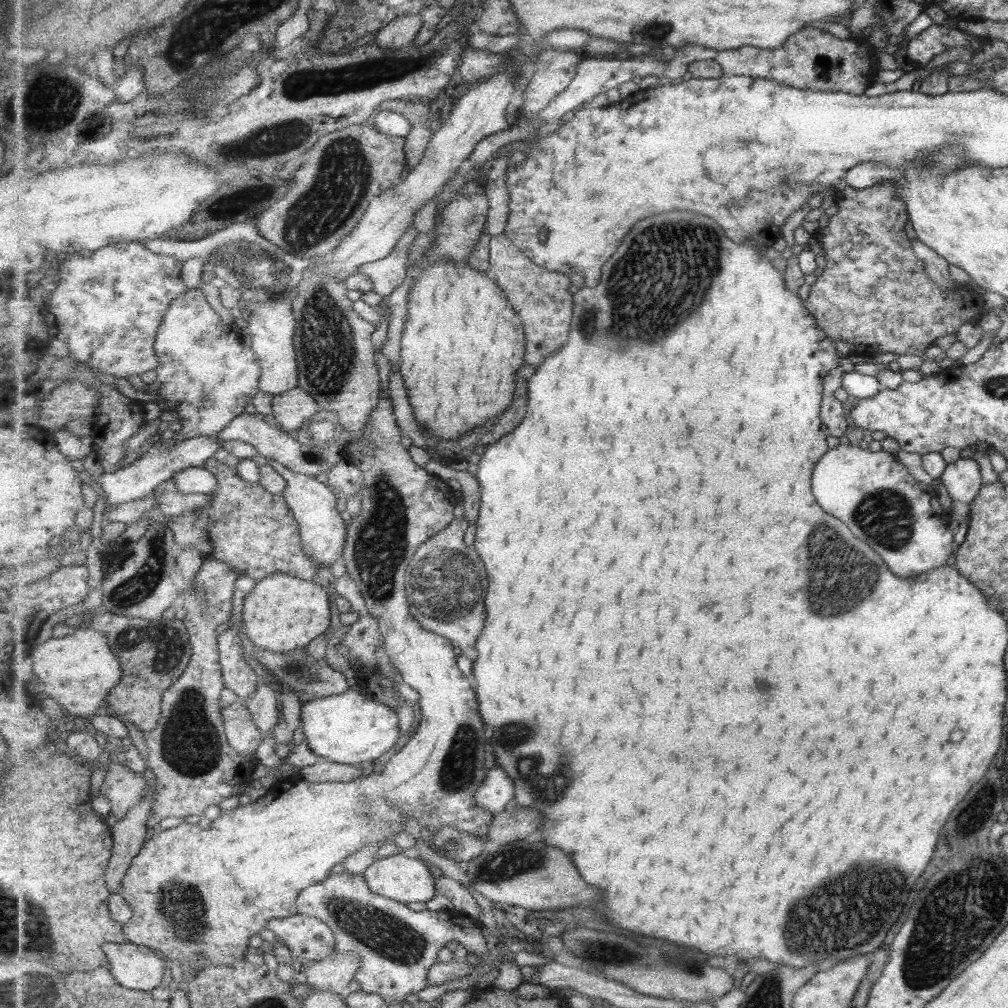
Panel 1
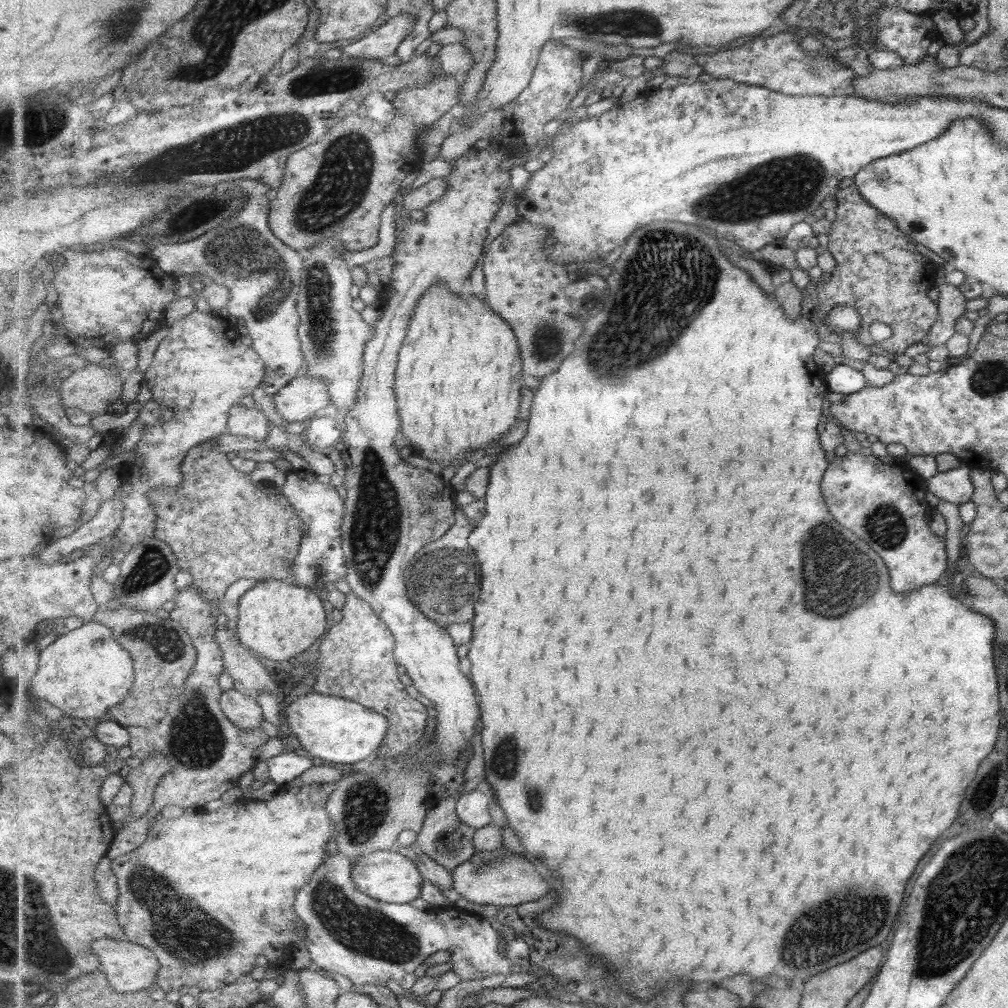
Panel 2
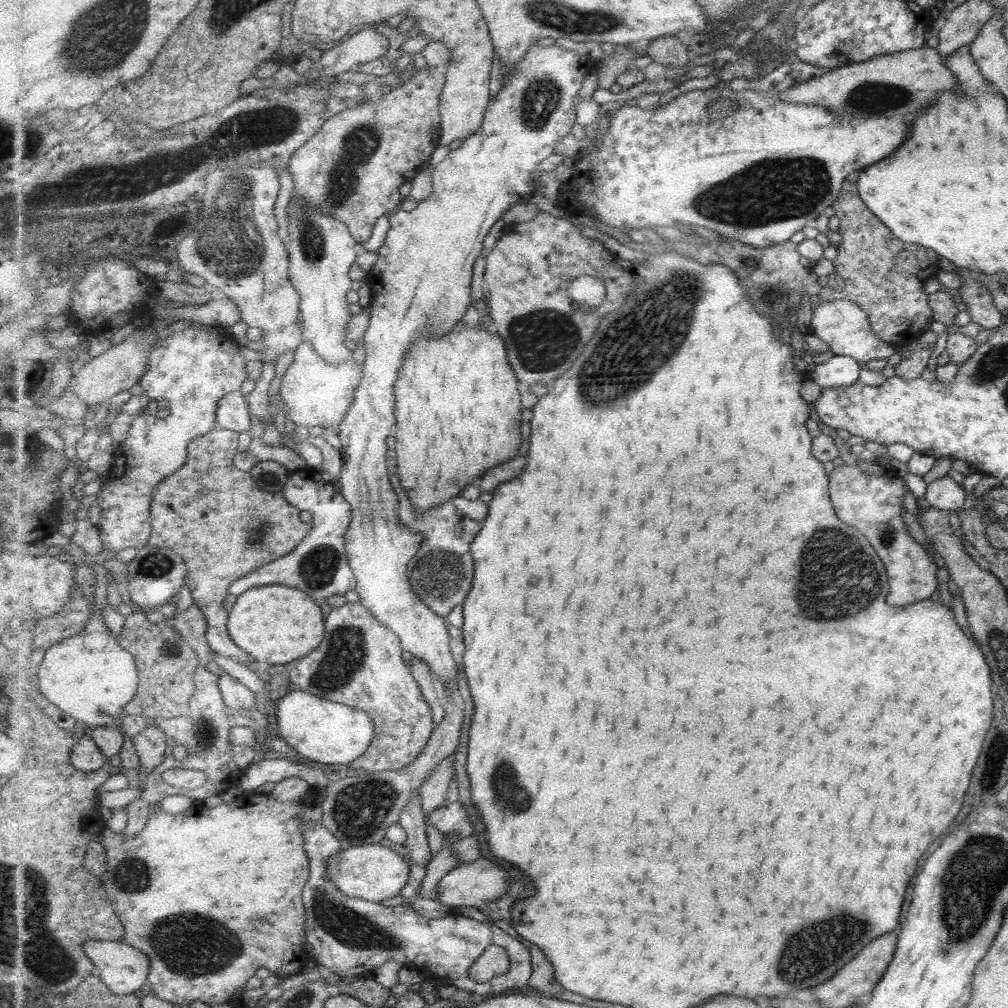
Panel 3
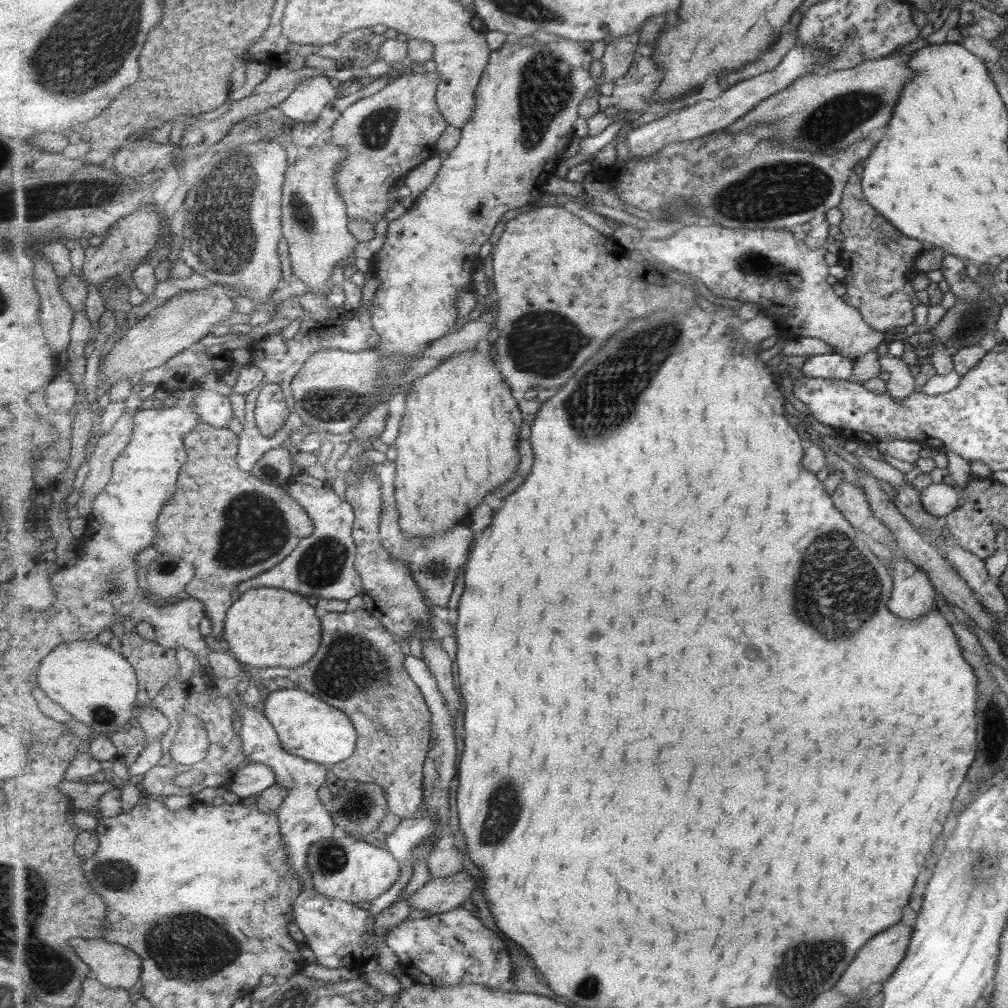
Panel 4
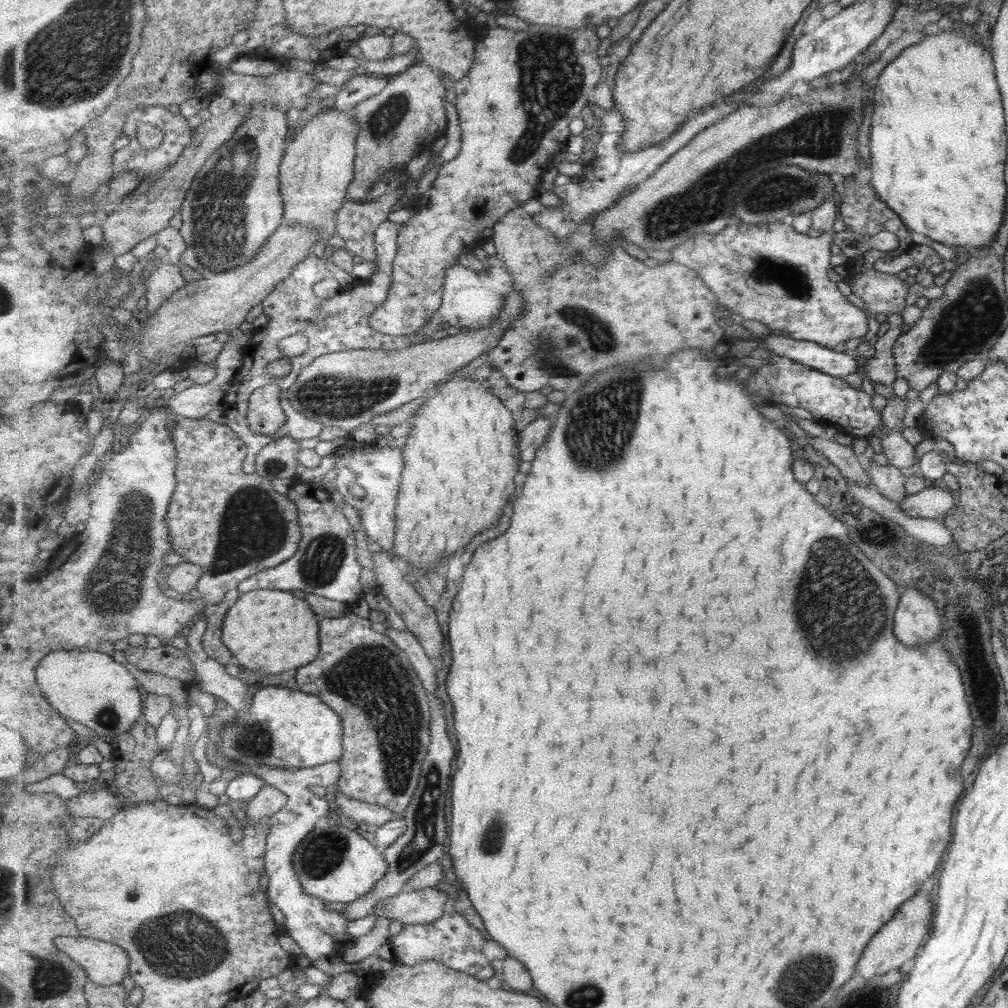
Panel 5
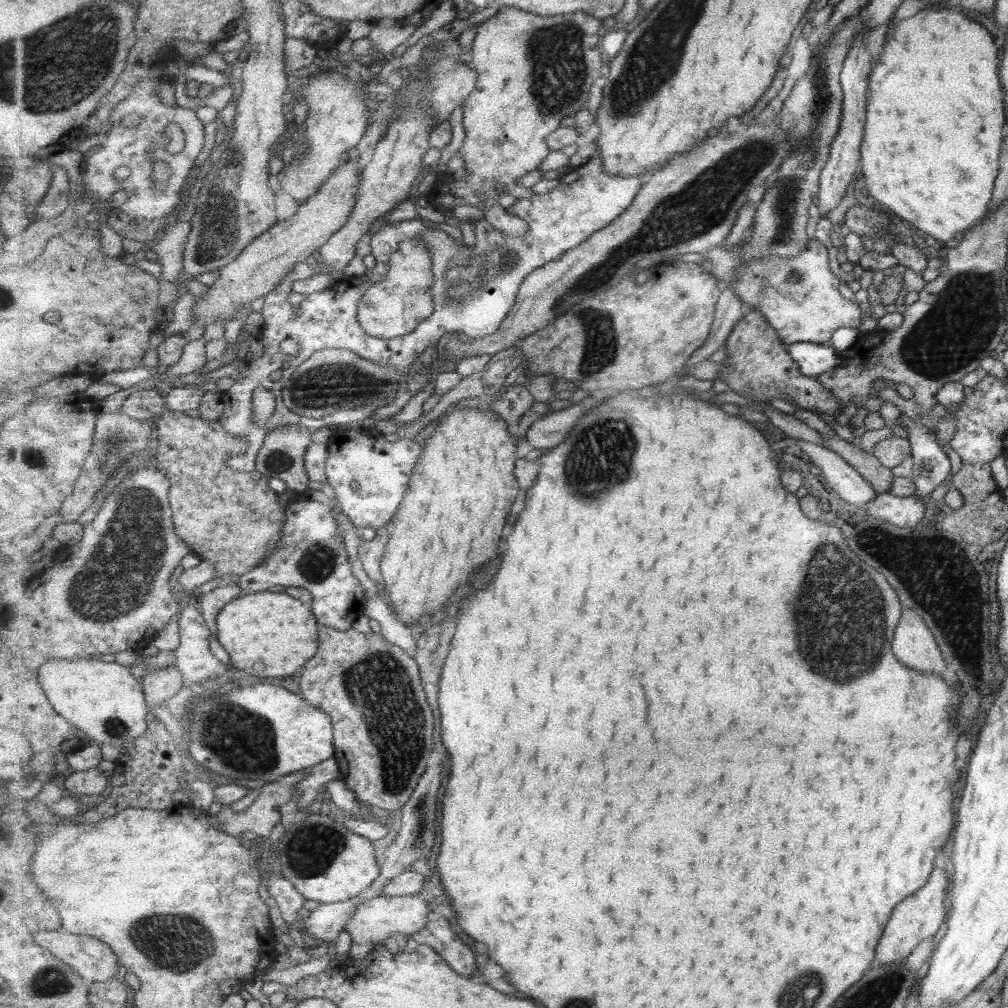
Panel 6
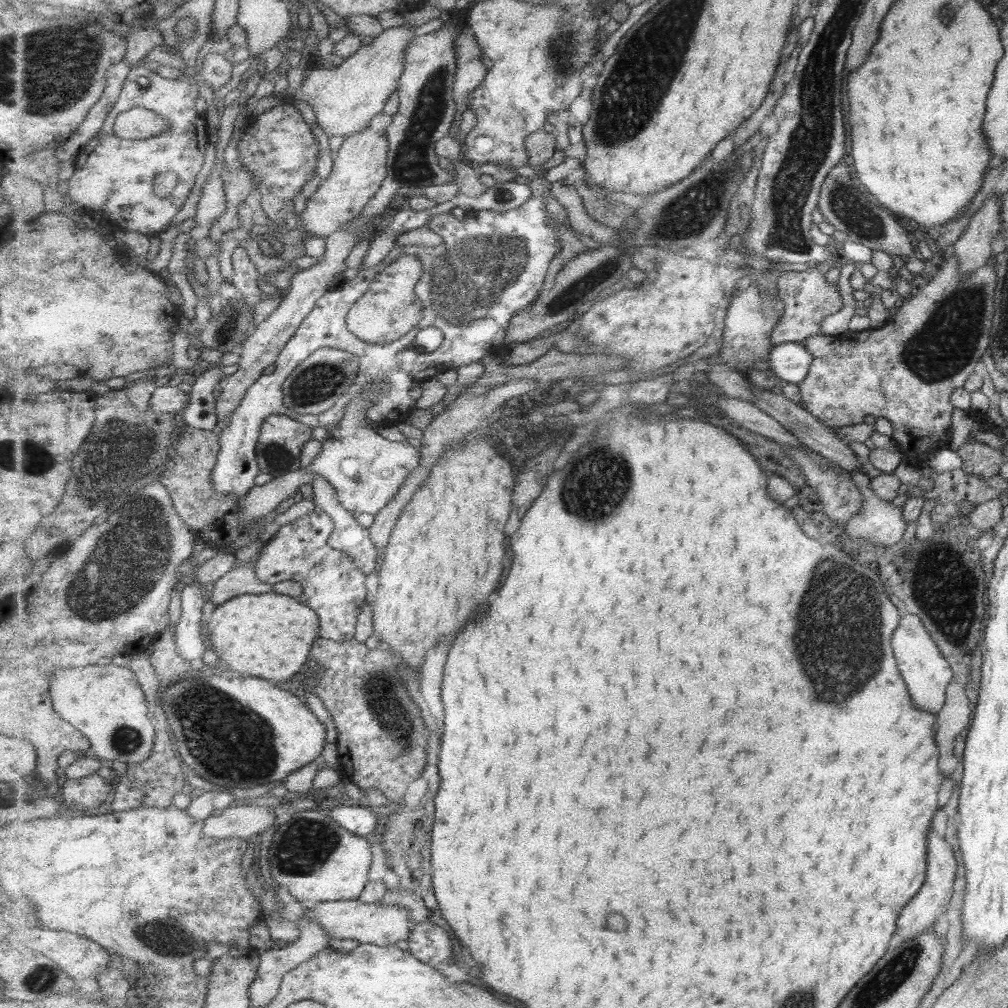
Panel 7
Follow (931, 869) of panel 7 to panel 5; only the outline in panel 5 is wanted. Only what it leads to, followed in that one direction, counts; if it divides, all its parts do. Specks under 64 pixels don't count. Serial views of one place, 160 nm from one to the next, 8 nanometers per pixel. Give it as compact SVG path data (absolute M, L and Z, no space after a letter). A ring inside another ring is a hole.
M915 893L900 904L891 920L879 928L879 932L871 937L865 952L861 952L861 962L856 964L857 972L867 982L875 974L885 974L888 970L899 968L903 962L913 958L921 948L928 935L932 904L928 893Z

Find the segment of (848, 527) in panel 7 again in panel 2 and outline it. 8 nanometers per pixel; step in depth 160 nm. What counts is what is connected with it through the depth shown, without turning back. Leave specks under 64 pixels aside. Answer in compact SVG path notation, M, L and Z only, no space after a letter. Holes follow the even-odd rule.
M961 462L957 468L935 473L925 480L926 492L936 496L939 501L951 502L958 506L969 502L973 490L970 481L971 468L966 462Z

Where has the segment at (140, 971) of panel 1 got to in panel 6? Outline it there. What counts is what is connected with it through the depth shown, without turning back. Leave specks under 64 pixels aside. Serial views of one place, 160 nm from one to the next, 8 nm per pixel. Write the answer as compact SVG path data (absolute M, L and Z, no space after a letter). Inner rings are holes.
M39 932L37 942L51 950L87 981L107 982L119 972L119 957L103 940L93 936Z

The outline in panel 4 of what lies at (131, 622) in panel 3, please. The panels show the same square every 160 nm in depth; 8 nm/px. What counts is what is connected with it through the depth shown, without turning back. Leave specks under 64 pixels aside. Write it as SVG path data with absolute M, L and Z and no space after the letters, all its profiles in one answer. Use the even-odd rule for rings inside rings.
M135 630L124 633L121 641L120 652L123 656L128 657L128 661L136 668L136 673L139 680L139 696L136 702L137 706L145 706L152 702L152 700L165 688L165 684L169 680L173 680L179 672L179 662L177 662L177 650L169 648L158 643L157 639L152 641L141 638ZM182 712L179 724L182 728L172 745L172 757L186 769L207 756L210 740L205 723L198 716Z

